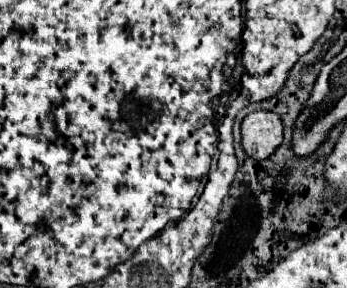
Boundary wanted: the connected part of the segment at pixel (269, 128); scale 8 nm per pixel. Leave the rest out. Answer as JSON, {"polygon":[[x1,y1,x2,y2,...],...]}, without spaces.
{"polygon":[[253,111,241,123,243,149,249,157,263,161,283,141,281,117,273,111]]}

